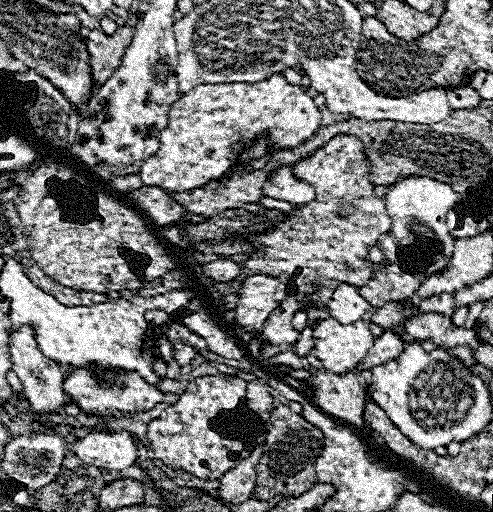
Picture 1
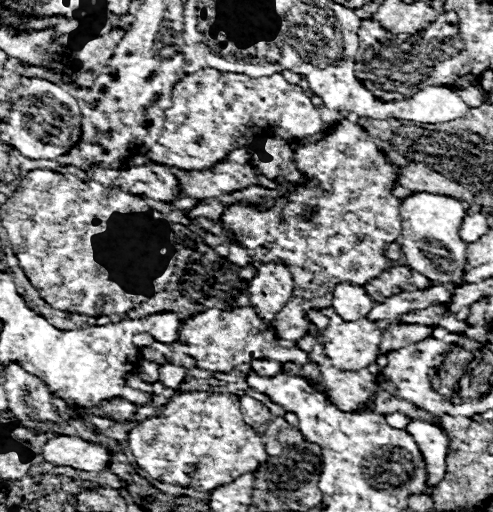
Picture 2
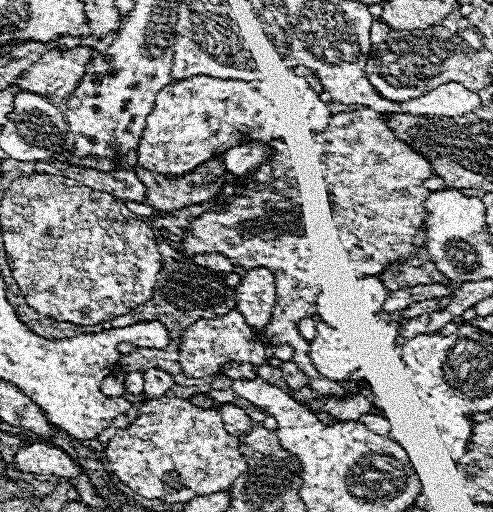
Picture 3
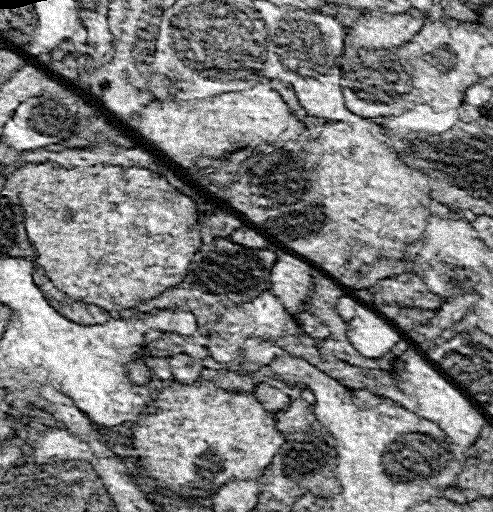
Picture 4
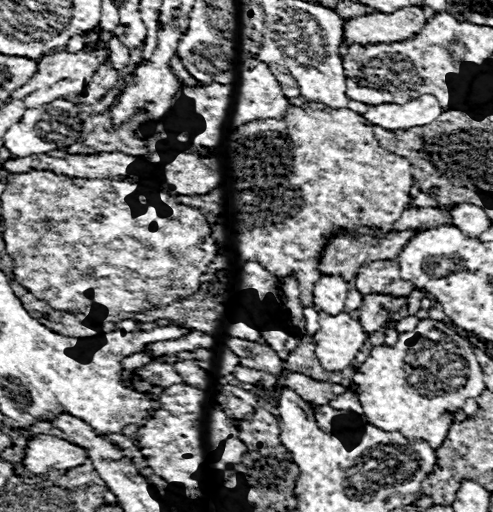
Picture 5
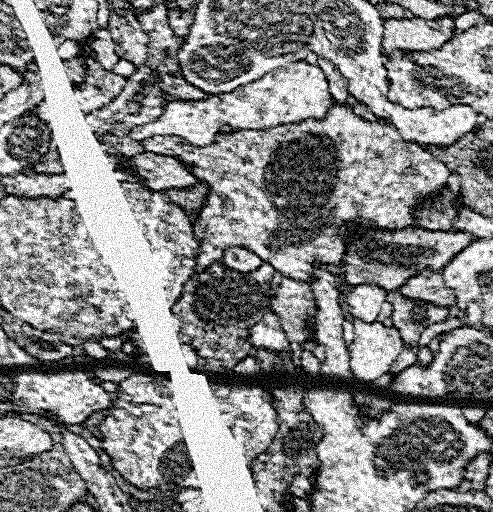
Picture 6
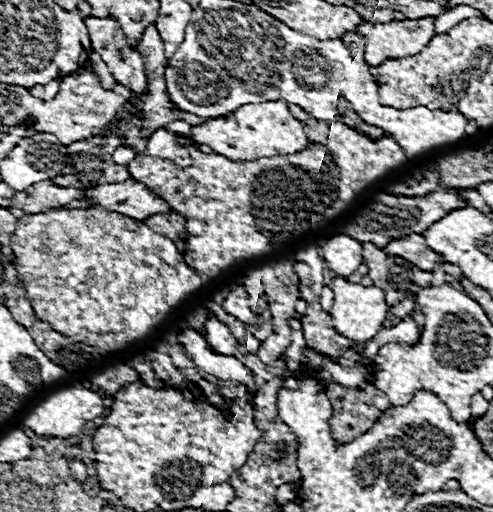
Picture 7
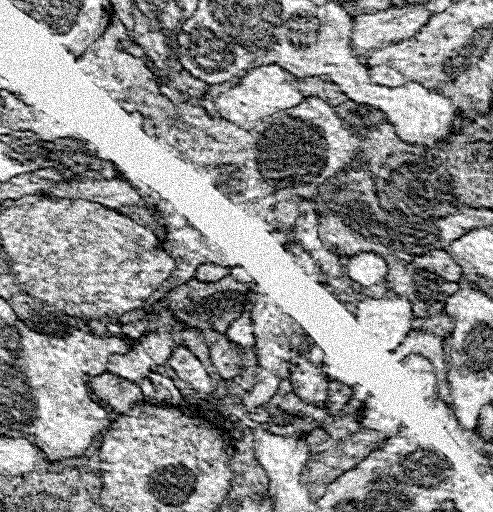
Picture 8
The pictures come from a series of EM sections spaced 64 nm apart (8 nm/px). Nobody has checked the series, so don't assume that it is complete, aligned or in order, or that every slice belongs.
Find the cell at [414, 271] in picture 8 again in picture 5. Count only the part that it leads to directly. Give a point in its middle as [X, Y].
[372, 316]

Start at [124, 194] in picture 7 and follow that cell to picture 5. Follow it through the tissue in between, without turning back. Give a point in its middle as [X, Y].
[187, 174]

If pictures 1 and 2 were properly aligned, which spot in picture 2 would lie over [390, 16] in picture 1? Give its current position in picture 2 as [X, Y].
[392, 11]

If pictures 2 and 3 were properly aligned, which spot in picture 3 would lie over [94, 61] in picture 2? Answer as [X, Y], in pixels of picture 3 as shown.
[75, 70]

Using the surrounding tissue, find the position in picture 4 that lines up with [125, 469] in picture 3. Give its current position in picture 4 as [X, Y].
[156, 454]

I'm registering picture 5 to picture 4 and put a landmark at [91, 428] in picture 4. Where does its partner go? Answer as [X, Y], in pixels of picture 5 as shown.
[93, 434]

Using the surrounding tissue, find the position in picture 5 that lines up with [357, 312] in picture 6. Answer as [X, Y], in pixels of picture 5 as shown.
[321, 302]

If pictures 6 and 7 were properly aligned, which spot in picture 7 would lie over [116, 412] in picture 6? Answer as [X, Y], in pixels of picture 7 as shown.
[114, 422]

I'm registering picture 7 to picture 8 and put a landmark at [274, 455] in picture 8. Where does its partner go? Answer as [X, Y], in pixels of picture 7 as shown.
[295, 410]

